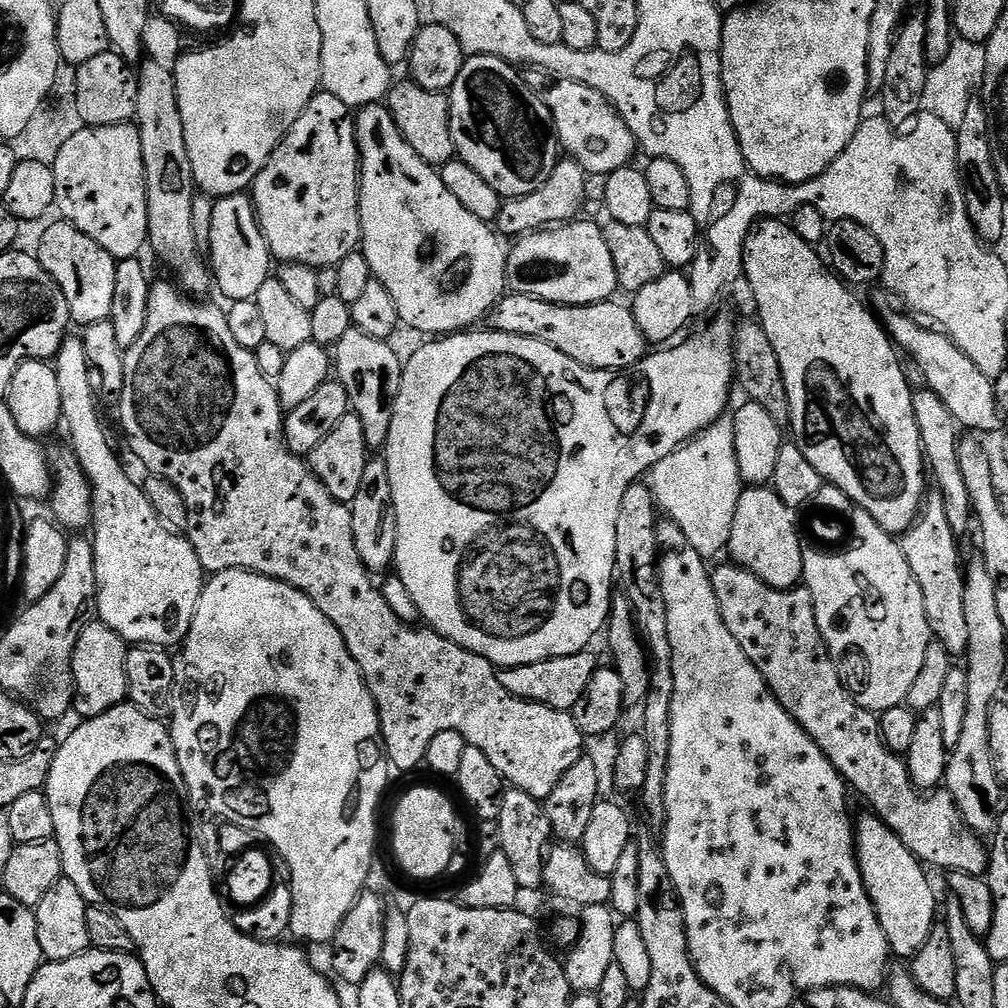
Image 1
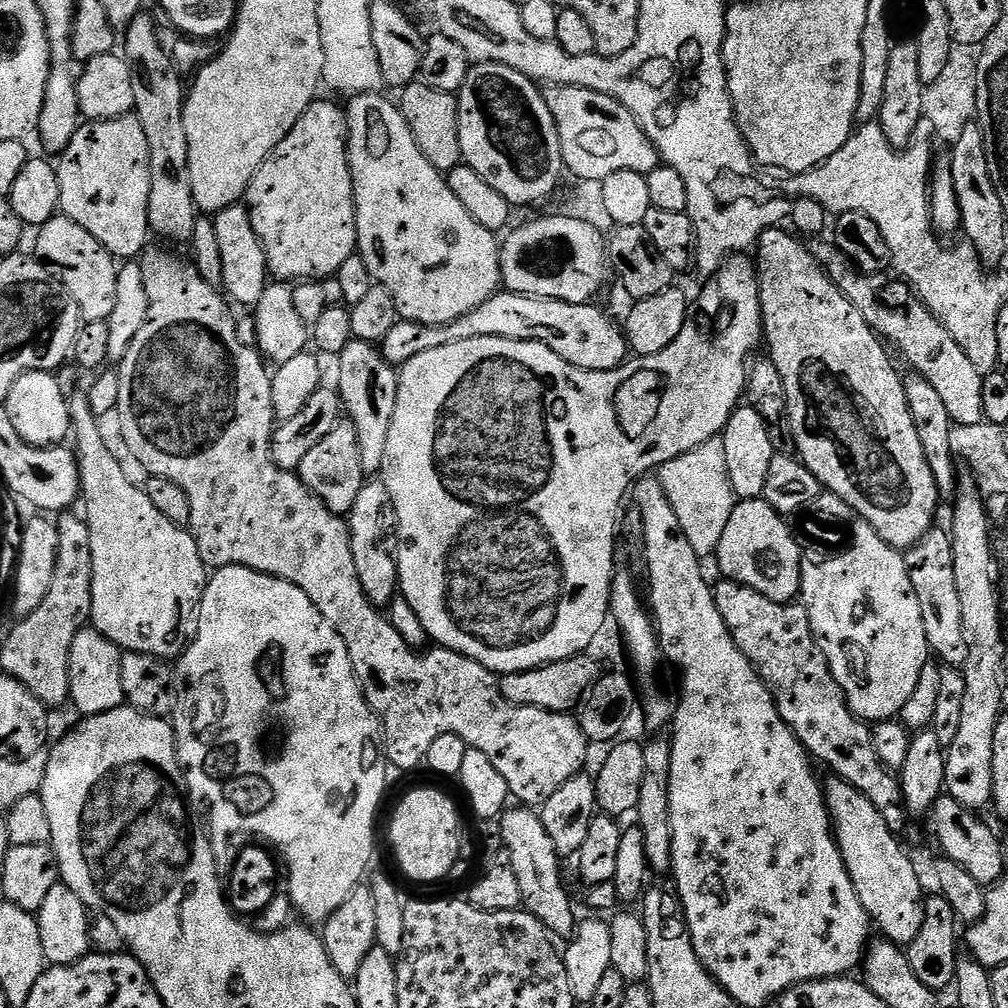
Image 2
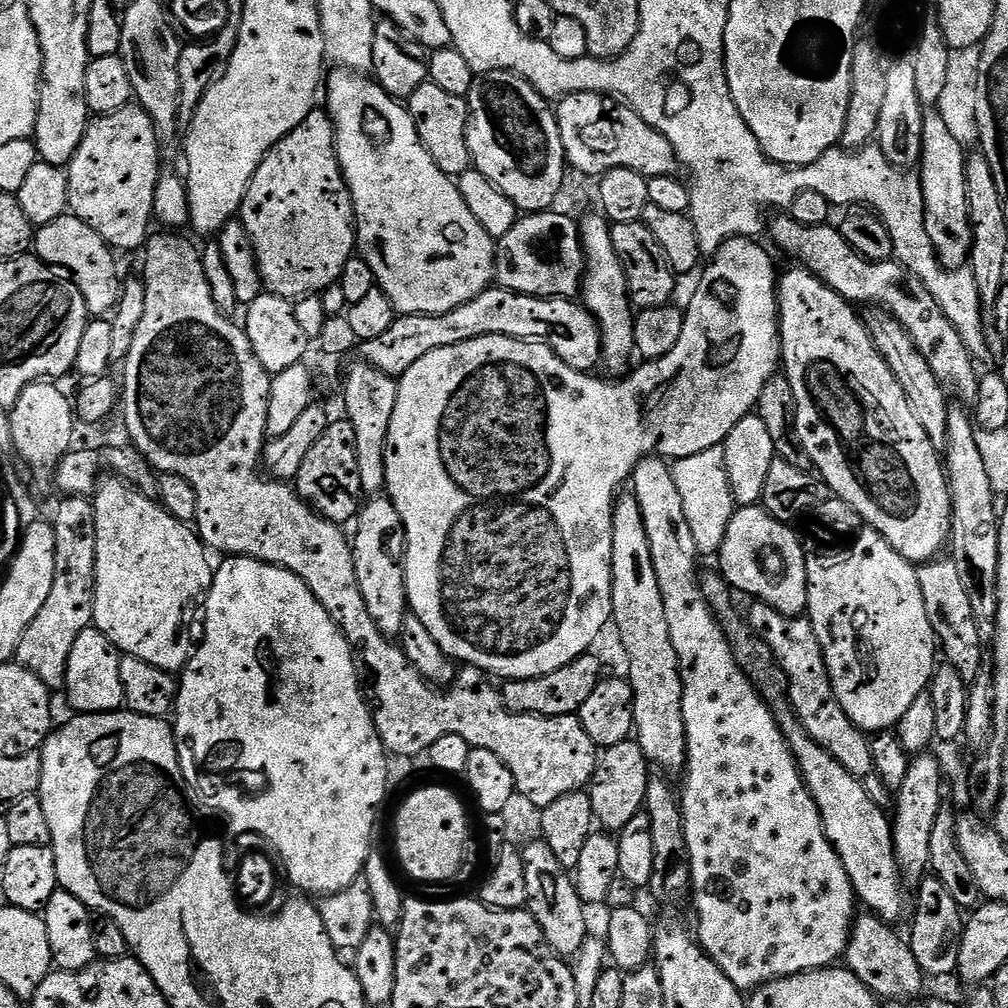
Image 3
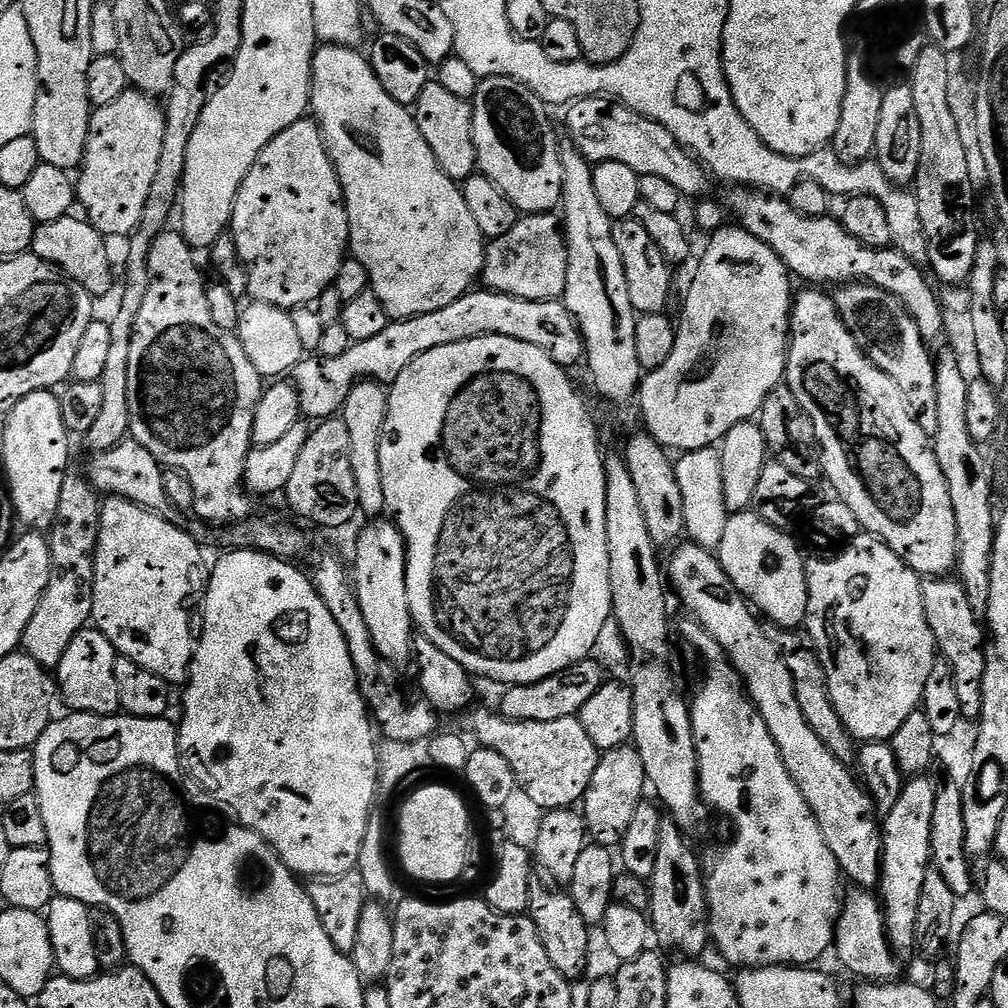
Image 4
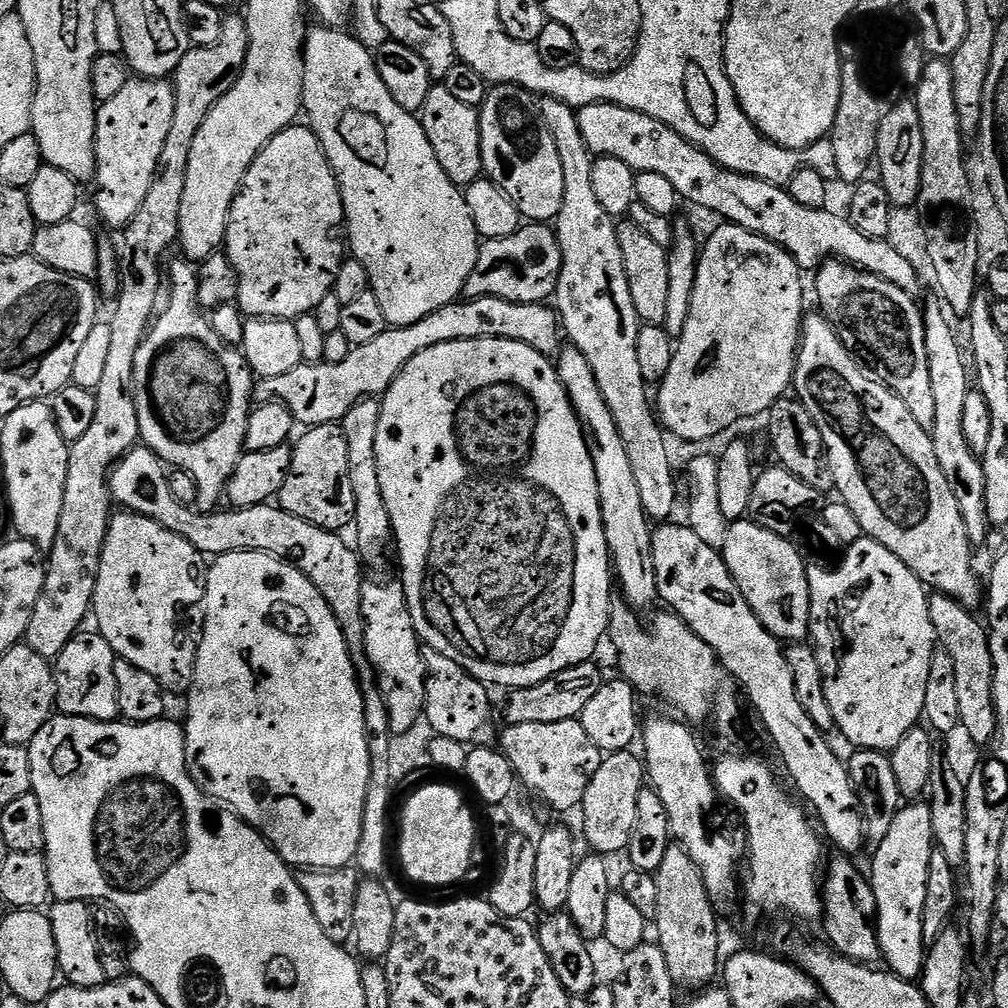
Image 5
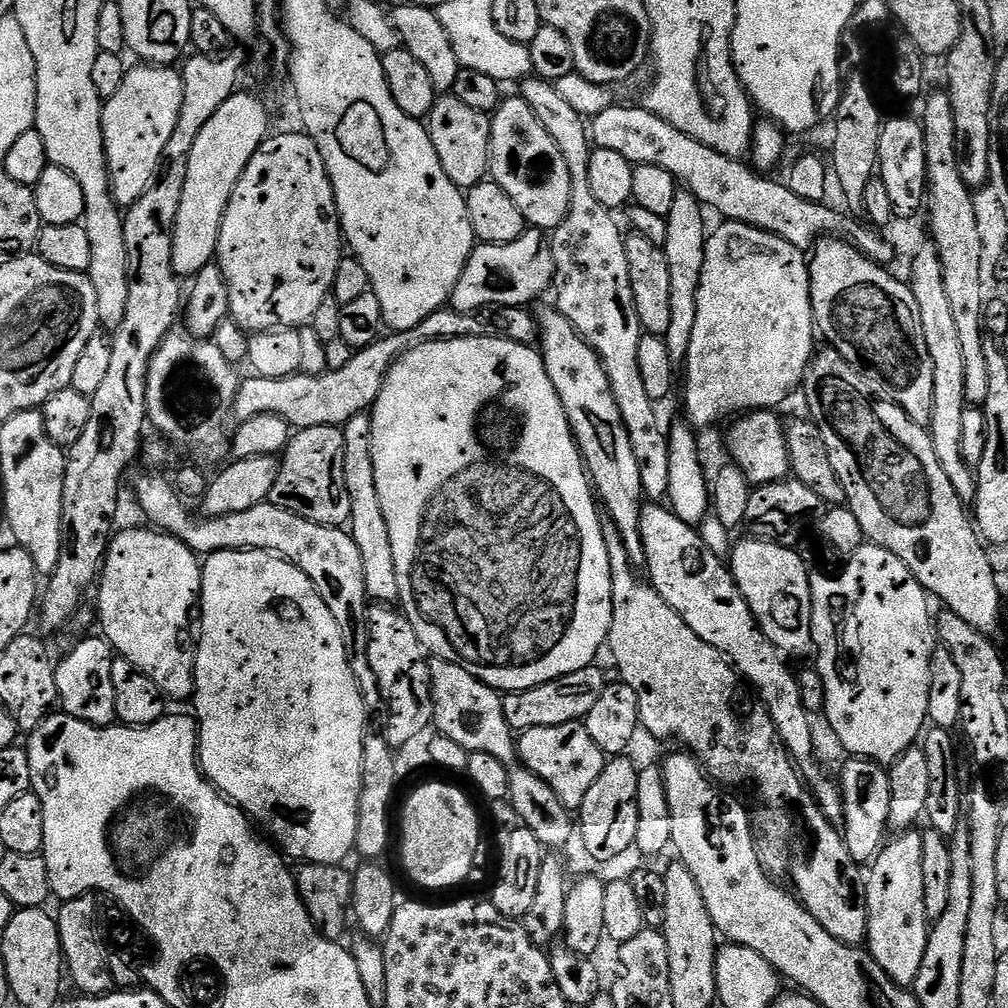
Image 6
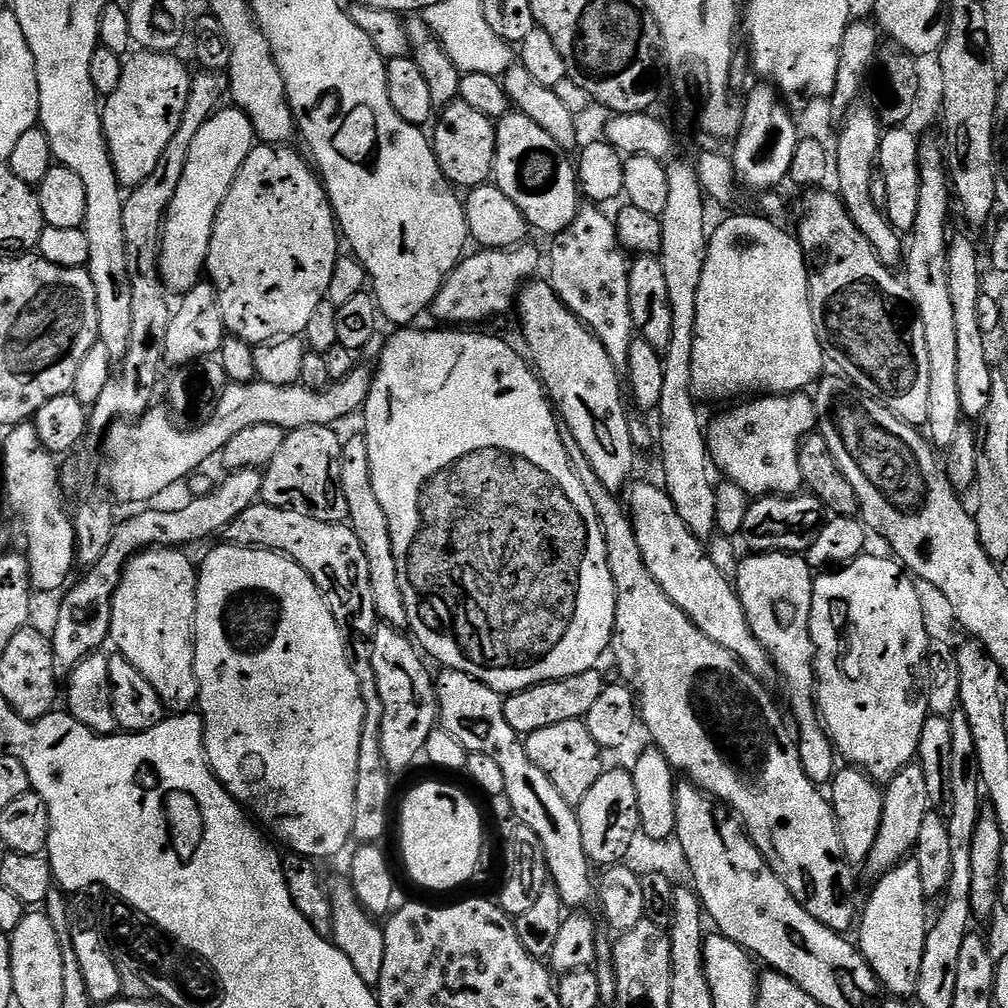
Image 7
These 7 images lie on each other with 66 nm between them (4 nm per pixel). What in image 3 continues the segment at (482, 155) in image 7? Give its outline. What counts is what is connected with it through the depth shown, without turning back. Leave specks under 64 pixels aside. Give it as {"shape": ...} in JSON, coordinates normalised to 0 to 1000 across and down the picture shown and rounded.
{"shape":[[[428,81],[415,85],[411,93],[403,100],[405,111],[411,117],[411,125],[415,129],[415,137],[419,145],[431,157],[435,169],[438,169],[444,175],[454,177],[458,172],[469,166],[466,145],[462,137],[464,128],[464,101],[461,96],[454,93],[445,93],[443,89],[438,89]]]}

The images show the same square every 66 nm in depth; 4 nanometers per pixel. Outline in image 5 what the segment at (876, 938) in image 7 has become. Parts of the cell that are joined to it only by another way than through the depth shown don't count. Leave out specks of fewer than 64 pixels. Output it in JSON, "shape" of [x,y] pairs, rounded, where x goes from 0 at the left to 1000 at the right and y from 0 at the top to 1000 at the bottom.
{"shape":[[[901,796],[887,812],[887,819],[883,819],[879,831],[868,838],[869,846],[865,849],[863,876],[869,896],[873,947],[880,963],[906,974],[914,971],[917,962],[919,934],[915,927],[915,907],[919,903],[919,875],[923,872],[926,844],[923,800],[920,796]]]}

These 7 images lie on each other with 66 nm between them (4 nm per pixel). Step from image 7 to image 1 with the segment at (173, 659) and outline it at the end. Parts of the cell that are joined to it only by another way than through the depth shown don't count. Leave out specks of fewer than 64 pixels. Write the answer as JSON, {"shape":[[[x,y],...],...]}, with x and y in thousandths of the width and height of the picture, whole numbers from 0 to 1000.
{"shape":[[[78,332],[64,333],[54,355],[54,364],[58,375],[58,391],[62,391],[60,415],[63,424],[67,424],[67,437],[71,439],[68,440],[69,447],[75,451],[79,465],[91,483],[89,535],[93,542],[93,565],[97,569],[94,606],[98,618],[109,621],[109,625],[113,625],[113,629],[120,631],[128,641],[174,644],[182,640],[192,617],[192,605],[196,605],[196,593],[204,578],[200,558],[196,558],[196,550],[192,550],[192,542],[186,531],[164,521],[150,502],[140,481],[127,473],[122,458],[115,453],[115,448],[107,438],[107,429],[99,418],[100,402],[97,400],[97,385],[93,380],[93,366],[86,357],[85,344]]]}

